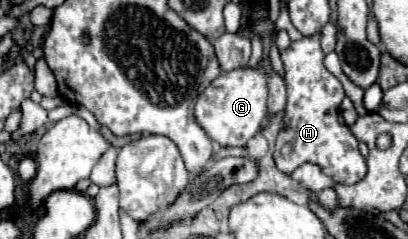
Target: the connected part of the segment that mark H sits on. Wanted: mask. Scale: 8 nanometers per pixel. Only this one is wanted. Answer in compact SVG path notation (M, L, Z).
M321 33L293 41L281 51L285 67L287 103L283 111L283 127L277 135L275 163L279 171L291 175L301 163L315 163L325 175L341 185L353 185L367 173L367 159L359 153L359 141L351 135L347 125L339 121L339 107L345 91L335 75L323 65L325 53L321 51Z

